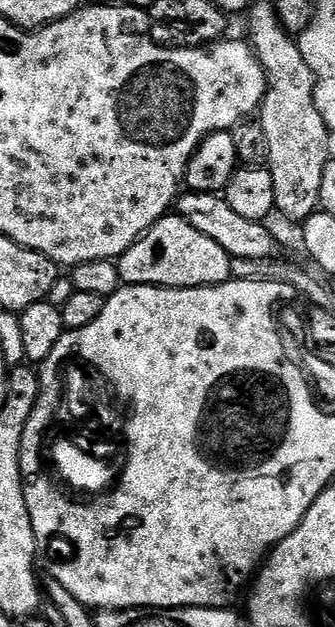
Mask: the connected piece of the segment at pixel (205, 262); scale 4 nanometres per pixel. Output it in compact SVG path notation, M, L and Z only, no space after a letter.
M178 215L163 217L118 258L119 280L123 285L157 285L161 289L200 289L206 285L224 285L232 280L231 256L213 243L209 235L201 235L197 227L185 223Z

